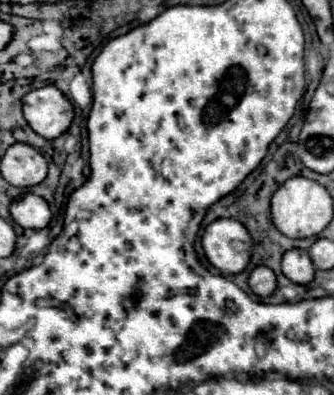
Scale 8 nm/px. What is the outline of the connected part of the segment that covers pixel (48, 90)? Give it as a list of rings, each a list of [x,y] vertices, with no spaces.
[[[46,85],[24,97],[24,113],[40,137],[56,139],[68,131],[74,119],[74,105],[56,85]]]

